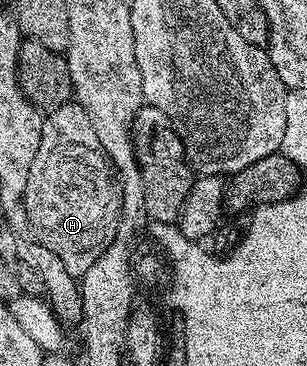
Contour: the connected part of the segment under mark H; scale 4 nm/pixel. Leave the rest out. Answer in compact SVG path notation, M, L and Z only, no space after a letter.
M69 101L44 115L42 141L38 141L38 153L34 153L34 165L30 165L30 177L26 181L26 213L28 226L35 238L53 250L55 262L72 276L79 277L106 253L114 241L122 209L121 178L112 164L112 158L102 149L98 133L90 125L79 103Z

